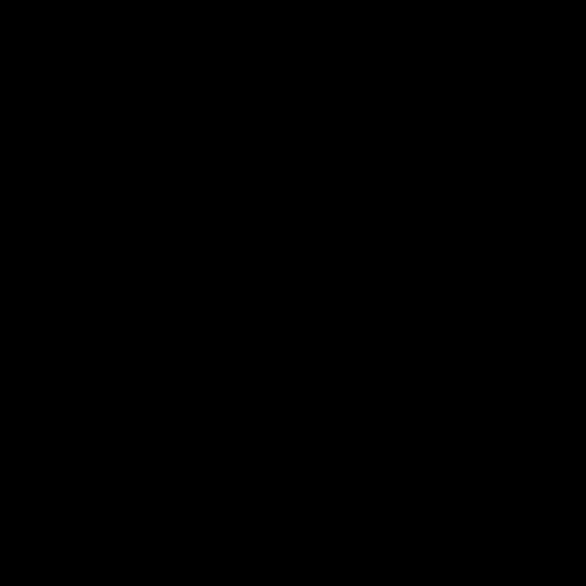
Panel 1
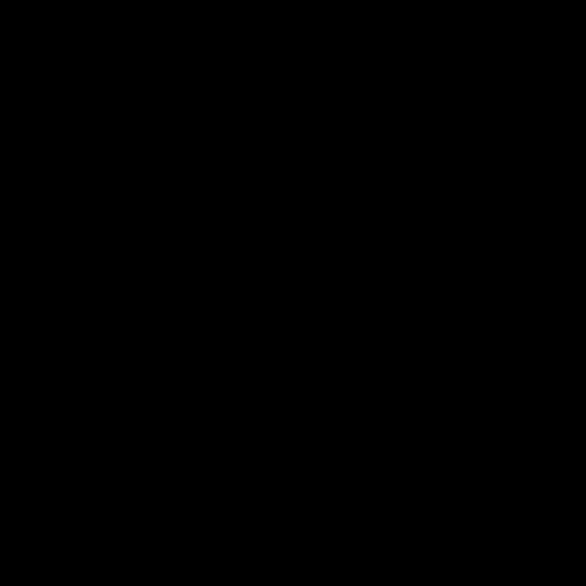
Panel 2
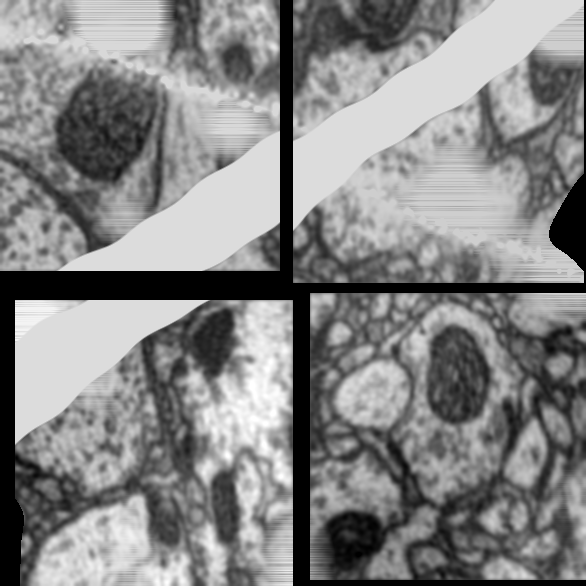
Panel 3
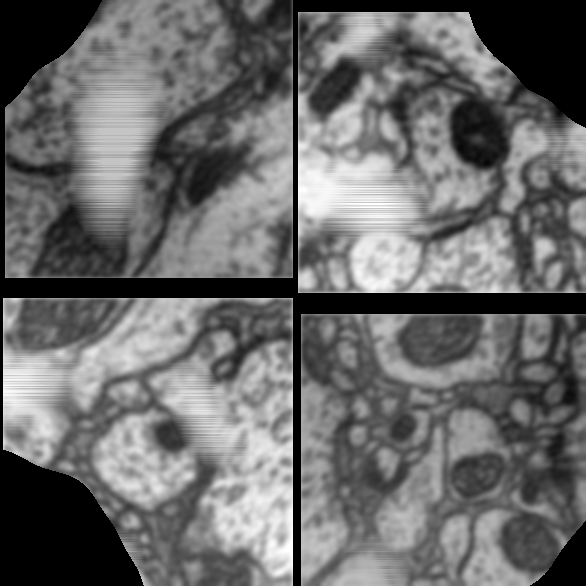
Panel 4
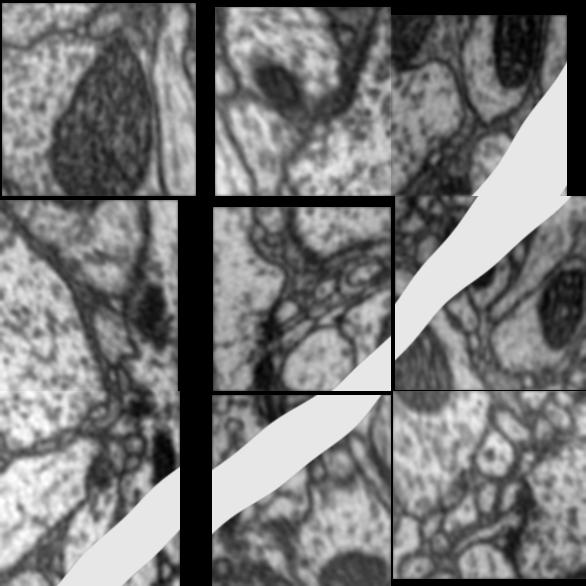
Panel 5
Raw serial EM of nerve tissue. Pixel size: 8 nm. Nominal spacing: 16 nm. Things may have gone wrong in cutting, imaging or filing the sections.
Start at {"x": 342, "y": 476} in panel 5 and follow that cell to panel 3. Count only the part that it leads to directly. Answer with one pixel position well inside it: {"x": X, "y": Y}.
{"x": 341, "y": 447}

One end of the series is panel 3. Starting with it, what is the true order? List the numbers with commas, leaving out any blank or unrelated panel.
3, 4, 5

